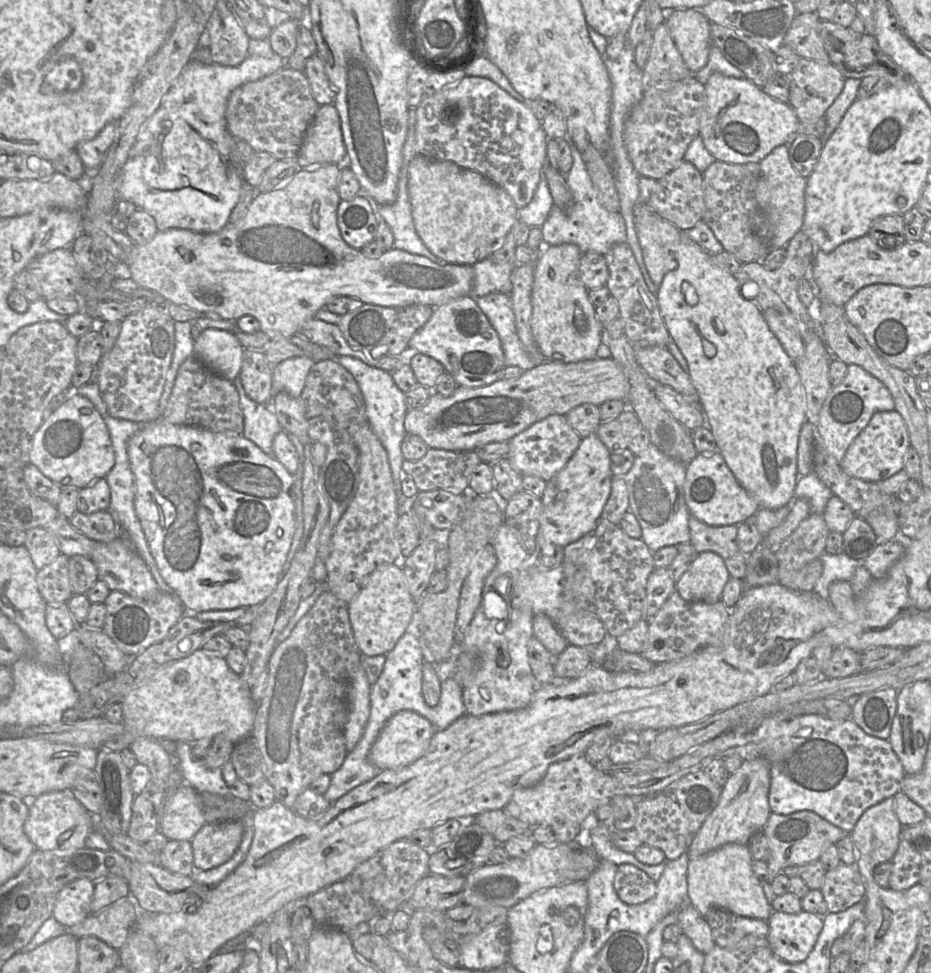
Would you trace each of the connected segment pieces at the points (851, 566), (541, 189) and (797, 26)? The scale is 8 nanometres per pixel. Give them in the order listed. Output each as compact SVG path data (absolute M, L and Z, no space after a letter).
M825 552L819 559L822 562L823 572L814 586L814 591L831 603L830 584L837 580L849 582L856 568L863 564L863 560L852 559L845 552L839 555L831 555Z
M542 172L533 198L525 207L517 209L517 218L528 227L541 227L553 205L547 180Z
M817 13L797 14L784 38L784 45L800 57L819 63L830 64L830 57L819 35L822 20Z

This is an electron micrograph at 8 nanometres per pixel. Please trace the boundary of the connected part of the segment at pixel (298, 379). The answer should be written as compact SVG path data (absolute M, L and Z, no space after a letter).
M300 356L286 359L273 366L273 397L279 392L285 392L292 397L299 397L305 386L309 370L315 363L309 357Z

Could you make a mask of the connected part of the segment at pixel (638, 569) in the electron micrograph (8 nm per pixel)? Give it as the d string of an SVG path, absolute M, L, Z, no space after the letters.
M600 519L596 527L563 550L564 588L581 611L591 612L606 628L608 638L617 638L644 619L644 600L649 575L655 569L651 550L641 538L628 536L619 525Z

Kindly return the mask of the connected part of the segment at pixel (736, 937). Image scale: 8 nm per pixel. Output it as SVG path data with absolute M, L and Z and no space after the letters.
M720 908L710 910L705 919L716 945L723 948L736 946L746 936L766 937L769 931L765 920L740 916Z

